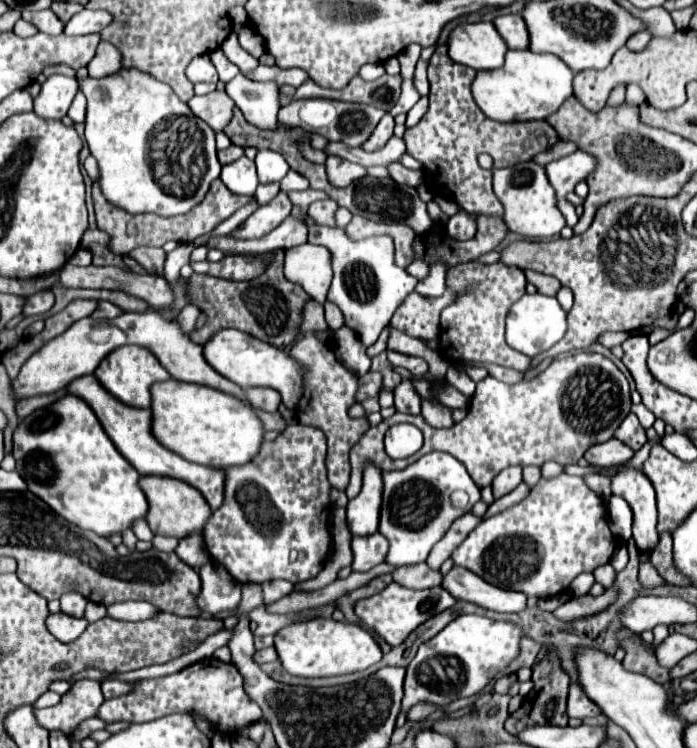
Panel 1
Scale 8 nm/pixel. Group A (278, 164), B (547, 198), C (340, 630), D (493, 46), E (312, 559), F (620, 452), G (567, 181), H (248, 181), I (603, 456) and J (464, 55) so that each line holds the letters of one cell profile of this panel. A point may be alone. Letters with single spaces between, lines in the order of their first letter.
A
B
C
D J
E
F I
G
H

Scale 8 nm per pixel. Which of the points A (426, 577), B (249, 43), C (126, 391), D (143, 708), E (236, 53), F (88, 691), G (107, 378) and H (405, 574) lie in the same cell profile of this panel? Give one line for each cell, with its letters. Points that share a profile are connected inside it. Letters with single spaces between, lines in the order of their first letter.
A H
B
C G
D
E
F

